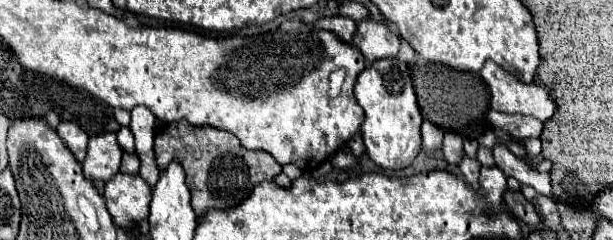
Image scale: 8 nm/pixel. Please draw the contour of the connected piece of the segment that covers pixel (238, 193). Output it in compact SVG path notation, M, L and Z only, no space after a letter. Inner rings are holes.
M188 121L162 125L154 139L154 151L160 169L172 159L180 161L186 171L186 185L192 193L192 209L198 217L208 209L228 209L242 203L258 183L270 181L282 171L282 165L270 153L248 151L232 133L214 127L196 127Z

